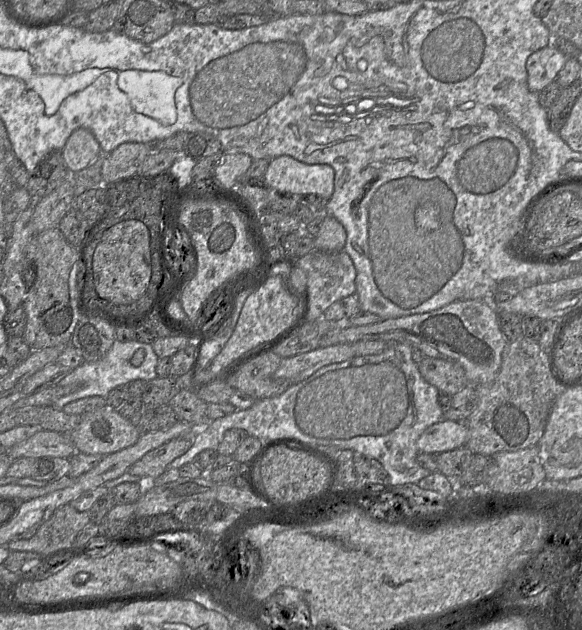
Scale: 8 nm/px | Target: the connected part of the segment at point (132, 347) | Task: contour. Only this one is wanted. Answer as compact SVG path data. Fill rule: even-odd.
M115 339L109 351L95 362L84 361L81 365L69 371L63 378L50 385L78 385L78 389L58 398L52 405L62 409L66 404L88 396L106 397L115 387L131 380L142 379L150 381L157 377L156 365L159 357L151 344L137 340L120 341Z

